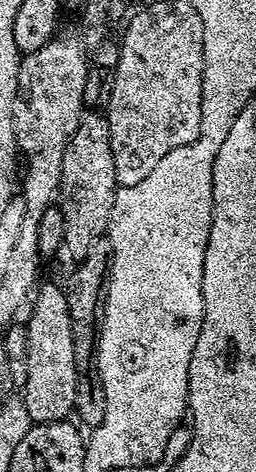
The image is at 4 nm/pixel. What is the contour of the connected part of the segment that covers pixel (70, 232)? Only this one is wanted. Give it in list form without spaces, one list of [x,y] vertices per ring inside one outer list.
[[[89,111],[84,114],[71,139],[67,143],[67,151],[63,151],[63,179],[59,194],[59,208],[65,220],[64,248],[74,259],[86,257],[96,241],[108,234],[111,207],[115,207],[115,195],[119,186],[115,179],[115,159],[111,155],[111,139],[109,138],[109,118],[104,112]]]

